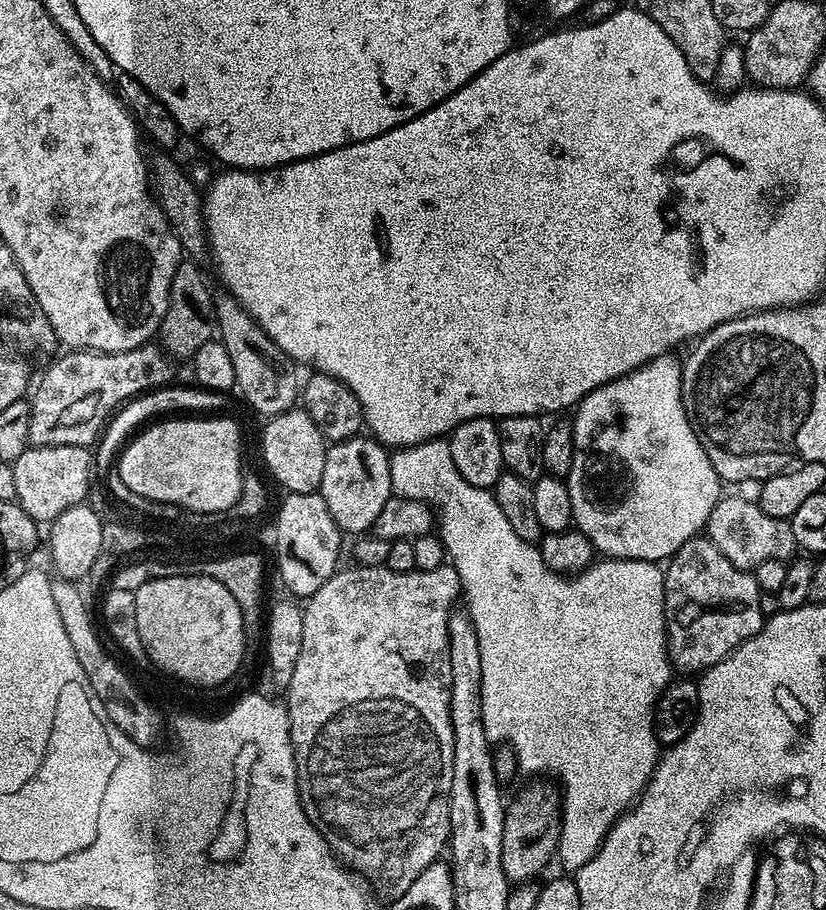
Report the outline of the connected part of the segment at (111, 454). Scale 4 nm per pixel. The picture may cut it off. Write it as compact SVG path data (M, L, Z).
M193 386L194 388L172 387L154 388L150 392L143 393L127 401L109 419L102 435L99 437L98 447L94 452L94 468L97 473L107 474L113 471L114 461L117 459L121 449L125 447L129 437L141 426L147 425L153 418L164 418L169 414L208 414L211 413L208 412L211 408L224 408L228 404L228 396L223 391L209 391L207 388L201 386Z

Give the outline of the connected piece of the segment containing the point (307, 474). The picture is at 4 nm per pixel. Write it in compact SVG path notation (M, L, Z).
M295 406L288 412L279 413L267 421L260 448L264 451L264 464L268 472L281 484L285 493L316 492L322 482L322 469L326 466L328 444L314 424L314 419Z

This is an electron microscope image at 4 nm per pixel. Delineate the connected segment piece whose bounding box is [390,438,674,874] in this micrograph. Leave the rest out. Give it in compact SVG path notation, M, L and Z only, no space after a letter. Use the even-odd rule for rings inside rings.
M447 439L427 440L409 448L398 448L390 456L390 482L395 495L424 500L424 476L440 476L436 484L436 508L438 513L438 535L444 544L444 551L456 573L460 575L460 586L463 599L468 599L466 611L472 617L478 634L478 650L482 654L482 722L489 741L502 740L516 755L516 767L521 773L529 772L529 777L536 778L541 774L558 779L562 789L562 819L560 822L560 847L558 860L561 860L569 873L575 874L602 846L616 821L640 799L645 786L656 769L662 755L662 745L656 737L656 704L668 685L674 679L672 660L668 657L668 629L664 622L664 568L650 560L614 560L600 558L588 565L582 572L571 578L561 576L550 570L542 558L537 545L526 542L514 534L502 506L498 506L495 495L489 489L470 486L456 473L454 462L450 458L450 446Z

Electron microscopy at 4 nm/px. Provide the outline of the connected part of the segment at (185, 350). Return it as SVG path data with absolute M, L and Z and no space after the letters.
M182 262L174 270L174 282L170 286L170 298L166 314L160 323L159 347L177 361L192 358L202 346L213 339L214 325L217 323L213 304L213 289L208 289L204 276L196 262Z

